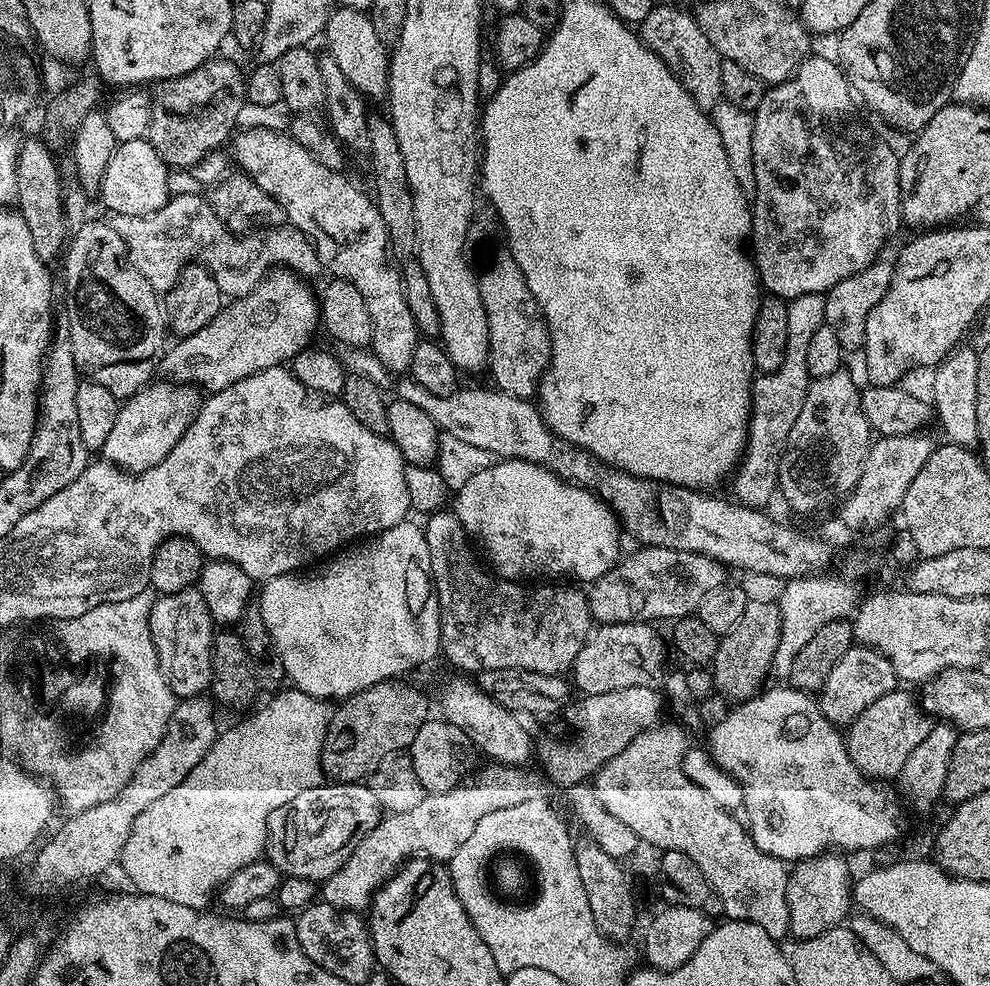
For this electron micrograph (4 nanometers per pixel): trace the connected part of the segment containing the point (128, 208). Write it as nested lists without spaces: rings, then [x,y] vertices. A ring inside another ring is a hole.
[[[151,139],[119,142],[114,154],[110,154],[106,174],[102,174],[99,199],[104,199],[105,206],[112,214],[130,214],[131,216],[154,214],[154,210],[162,210],[162,206],[166,206],[166,202],[170,199],[166,186],[169,171],[160,149],[152,143]]]

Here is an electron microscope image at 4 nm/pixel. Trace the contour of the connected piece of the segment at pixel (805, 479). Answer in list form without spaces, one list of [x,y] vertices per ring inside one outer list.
[[[839,370],[825,376],[817,376],[808,385],[806,402],[802,402],[802,410],[794,422],[794,430],[790,430],[788,446],[780,459],[780,479],[778,492],[796,512],[816,512],[827,504],[835,505],[843,501],[849,492],[854,490],[858,478],[862,474],[864,460],[868,456],[870,441],[874,433],[868,427],[866,414],[862,414],[860,405],[861,389],[856,388],[856,380],[846,370]]]

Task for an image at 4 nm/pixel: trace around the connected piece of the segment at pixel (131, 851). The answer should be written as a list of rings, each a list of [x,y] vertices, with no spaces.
[[[291,686],[277,691],[265,708],[245,718],[241,724],[228,728],[216,737],[216,745],[202,762],[200,772],[187,776],[174,790],[162,794],[134,822],[130,838],[120,855],[119,867],[124,867],[133,889],[145,896],[166,898],[178,906],[207,909],[208,899],[242,866],[252,864],[265,855],[268,842],[268,819],[278,806],[286,806],[290,798],[321,783],[320,755],[326,730],[332,721],[333,705]]]

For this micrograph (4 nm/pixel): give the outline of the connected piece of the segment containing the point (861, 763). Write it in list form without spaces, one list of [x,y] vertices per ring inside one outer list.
[[[903,690],[887,692],[870,702],[870,706],[866,706],[866,710],[862,710],[862,714],[858,714],[858,718],[847,725],[848,753],[862,775],[877,782],[895,781],[902,766],[906,766],[906,758],[910,758],[914,746],[918,746],[918,742],[930,734],[933,723],[933,717],[925,712],[923,703],[917,697],[915,700]]]

